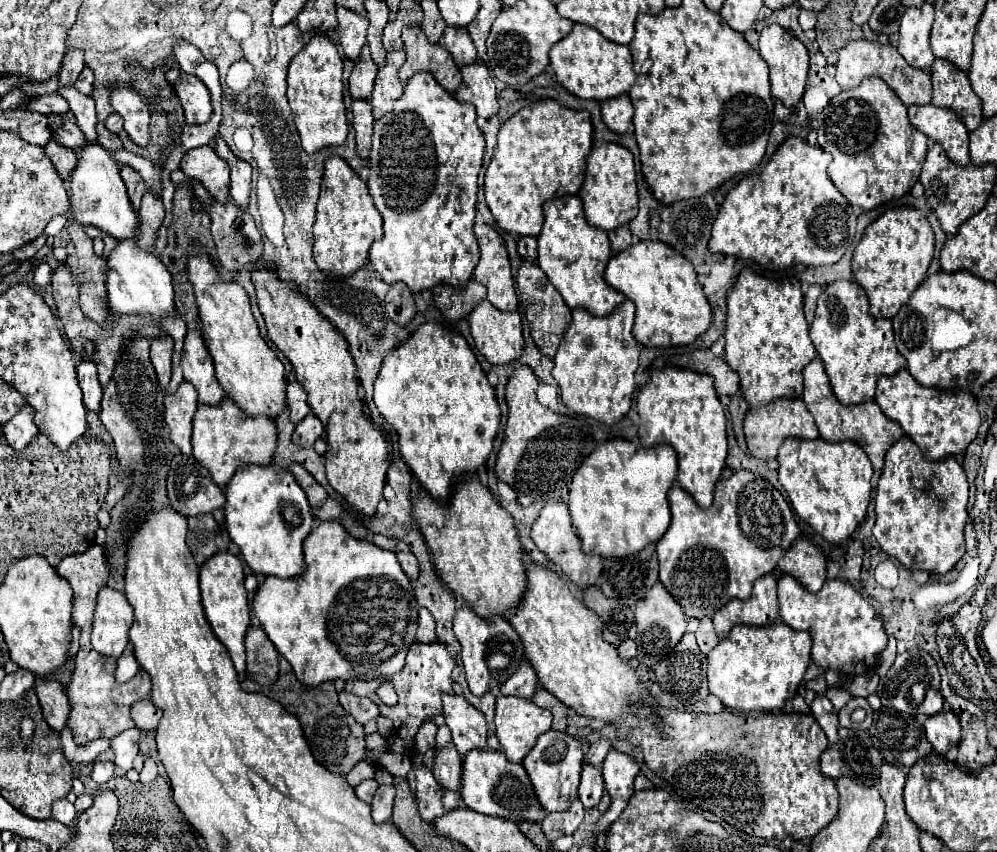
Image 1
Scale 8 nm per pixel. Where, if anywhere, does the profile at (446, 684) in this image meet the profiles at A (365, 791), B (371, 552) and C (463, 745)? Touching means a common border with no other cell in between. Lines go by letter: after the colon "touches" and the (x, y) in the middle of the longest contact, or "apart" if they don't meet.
A: apart
B: touches (387, 674)
C: touches (441, 699)

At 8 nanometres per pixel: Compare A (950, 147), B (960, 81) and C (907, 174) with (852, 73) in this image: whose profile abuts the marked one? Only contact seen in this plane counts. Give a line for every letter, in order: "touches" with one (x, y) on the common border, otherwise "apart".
A: touches (919, 105)
B: touches (931, 87)
C: touches (885, 83)

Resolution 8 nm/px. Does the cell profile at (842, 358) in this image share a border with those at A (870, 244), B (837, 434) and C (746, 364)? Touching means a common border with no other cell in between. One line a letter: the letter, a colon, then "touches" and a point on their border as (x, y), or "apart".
A: touches (869, 302)
B: touches (832, 389)
C: touches (812, 341)

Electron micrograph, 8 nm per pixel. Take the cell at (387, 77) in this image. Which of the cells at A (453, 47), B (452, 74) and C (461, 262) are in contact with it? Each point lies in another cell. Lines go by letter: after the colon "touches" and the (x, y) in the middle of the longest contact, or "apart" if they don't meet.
A: apart
B: touches (400, 67)
C: touches (392, 105)

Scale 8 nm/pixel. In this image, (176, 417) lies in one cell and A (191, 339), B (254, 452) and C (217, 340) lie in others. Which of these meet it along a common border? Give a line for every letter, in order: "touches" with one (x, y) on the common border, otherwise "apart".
A: touches (194, 388)
B: touches (191, 428)
C: apart

